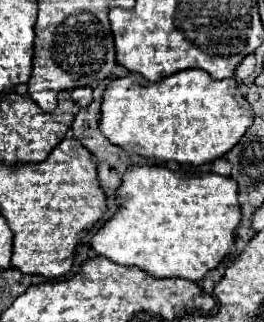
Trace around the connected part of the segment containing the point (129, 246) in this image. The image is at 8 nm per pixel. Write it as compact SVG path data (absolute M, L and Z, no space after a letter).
M130 166L116 196L120 210L90 242L100 256L106 256L116 264L136 266L154 278L186 278L198 282L210 270L218 268L220 262L236 248L236 228L242 212L238 204L238 184L232 178L214 172L182 174L172 172L166 166Z

